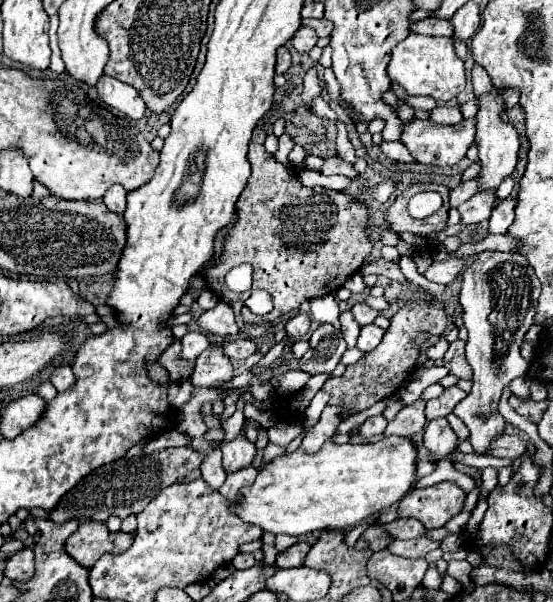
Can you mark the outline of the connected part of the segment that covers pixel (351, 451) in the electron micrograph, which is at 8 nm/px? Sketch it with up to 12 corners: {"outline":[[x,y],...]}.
{"outline":[[324,442],[230,508],[270,534],[348,530],[416,480],[416,446]]}

